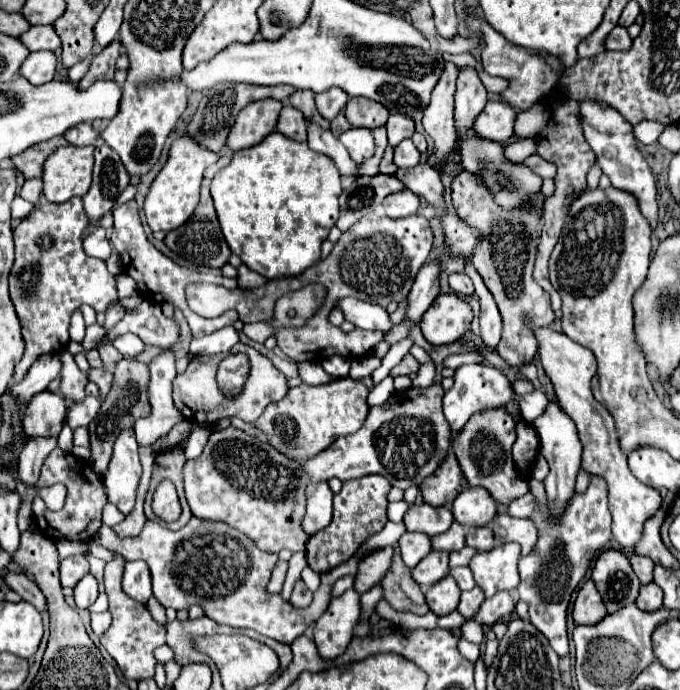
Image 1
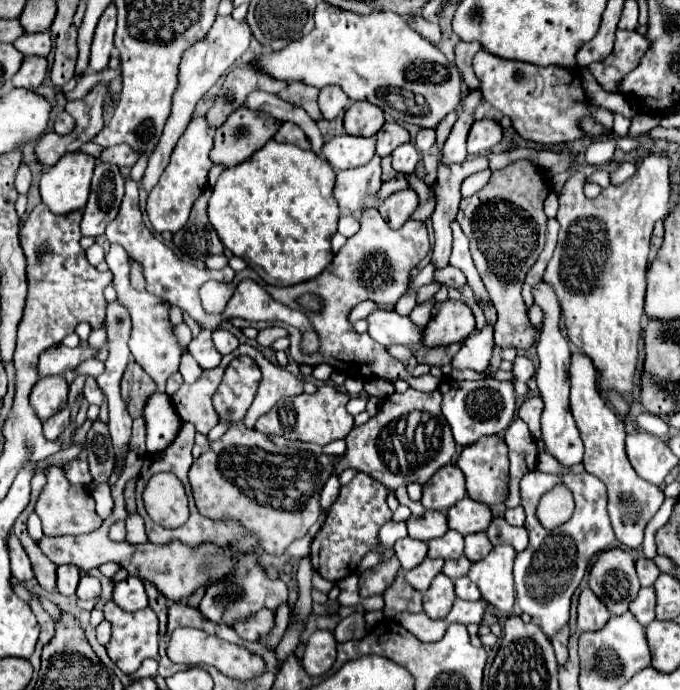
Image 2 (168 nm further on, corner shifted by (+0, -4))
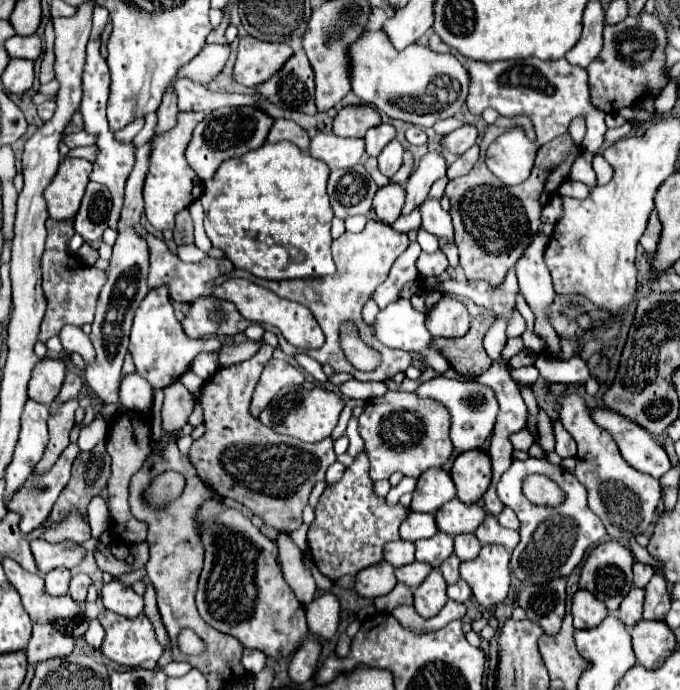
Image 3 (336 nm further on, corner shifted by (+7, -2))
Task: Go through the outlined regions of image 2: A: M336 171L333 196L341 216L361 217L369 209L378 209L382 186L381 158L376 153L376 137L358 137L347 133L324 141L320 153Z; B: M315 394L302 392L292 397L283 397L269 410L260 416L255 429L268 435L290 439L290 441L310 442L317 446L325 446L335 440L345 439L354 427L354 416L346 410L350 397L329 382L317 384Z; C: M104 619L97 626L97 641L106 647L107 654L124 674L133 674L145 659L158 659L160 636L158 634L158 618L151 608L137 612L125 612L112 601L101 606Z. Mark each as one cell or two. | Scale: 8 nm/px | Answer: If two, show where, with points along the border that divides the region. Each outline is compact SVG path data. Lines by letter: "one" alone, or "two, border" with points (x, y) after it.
A: two, border (376, 153), (363, 165), (336, 171)
B: one
C: two, border (103, 619), (111, 626), (111, 633), (109, 640), (105, 644), (106, 646)

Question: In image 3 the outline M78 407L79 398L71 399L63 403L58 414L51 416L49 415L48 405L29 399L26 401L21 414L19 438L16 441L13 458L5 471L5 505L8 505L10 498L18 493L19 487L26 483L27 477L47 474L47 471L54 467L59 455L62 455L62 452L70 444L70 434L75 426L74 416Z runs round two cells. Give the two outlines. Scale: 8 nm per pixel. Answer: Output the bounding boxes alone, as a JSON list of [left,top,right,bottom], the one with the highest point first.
[[33,398,79,475],[5,400,49,505]]

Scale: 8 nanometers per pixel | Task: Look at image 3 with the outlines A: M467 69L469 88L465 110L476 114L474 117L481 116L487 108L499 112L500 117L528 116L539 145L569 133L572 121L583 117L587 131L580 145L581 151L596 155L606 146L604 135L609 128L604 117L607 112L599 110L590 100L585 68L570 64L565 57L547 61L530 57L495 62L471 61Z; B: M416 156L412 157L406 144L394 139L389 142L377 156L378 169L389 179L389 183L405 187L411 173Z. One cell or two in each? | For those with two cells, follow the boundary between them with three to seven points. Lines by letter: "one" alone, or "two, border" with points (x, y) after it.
A: one
B: two, border (406, 148), (400, 167), (388, 178)

